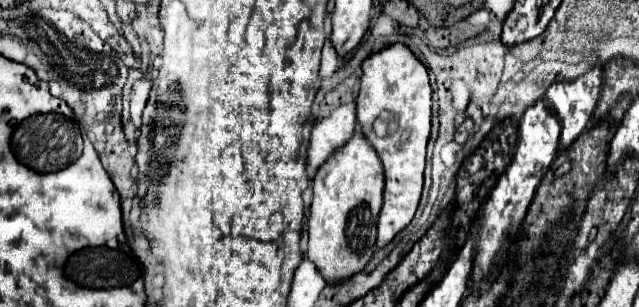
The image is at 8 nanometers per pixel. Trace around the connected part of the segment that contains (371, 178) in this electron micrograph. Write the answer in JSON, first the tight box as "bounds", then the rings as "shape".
{"bounds":[307,128,383,284],"shape":[[[361,128],[353,132],[349,144],[341,146],[321,170],[317,170],[313,178],[313,204],[311,204],[311,220],[309,220],[309,248],[307,256],[313,260],[317,270],[323,274],[325,282],[337,284],[349,280],[353,274],[365,268],[371,254],[375,252],[375,238],[377,238],[377,216],[383,202],[383,166],[377,158],[369,140],[361,134]]]}

